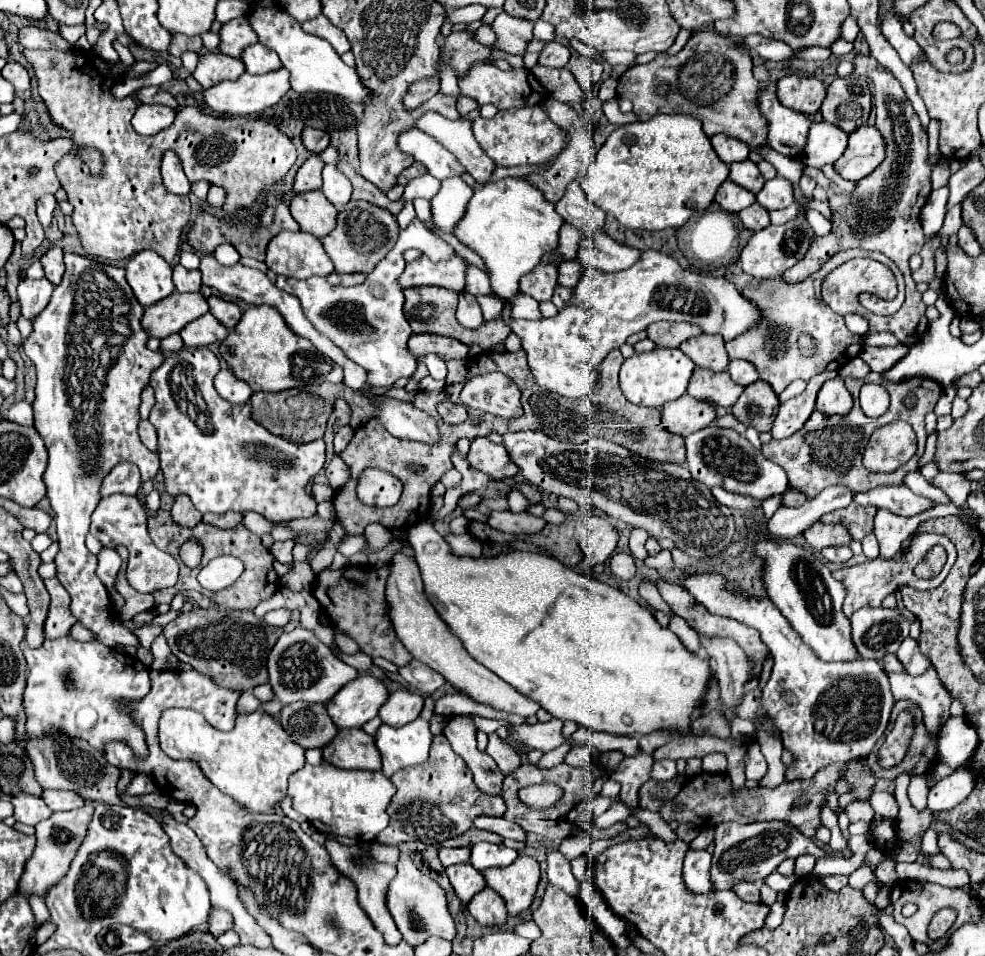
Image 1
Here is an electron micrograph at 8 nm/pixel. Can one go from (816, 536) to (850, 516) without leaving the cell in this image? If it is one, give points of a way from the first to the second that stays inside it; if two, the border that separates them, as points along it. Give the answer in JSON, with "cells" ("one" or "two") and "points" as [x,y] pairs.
{"cells":"two","points":[[820,520],[826,524],[840,523],[841,525],[844,525],[849,530],[852,540]]}

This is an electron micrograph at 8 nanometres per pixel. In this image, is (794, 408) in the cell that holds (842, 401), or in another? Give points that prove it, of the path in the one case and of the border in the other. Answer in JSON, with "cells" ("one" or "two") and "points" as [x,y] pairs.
{"cells":"two","points":[[815,409],[816,398],[823,383],[838,376]]}

